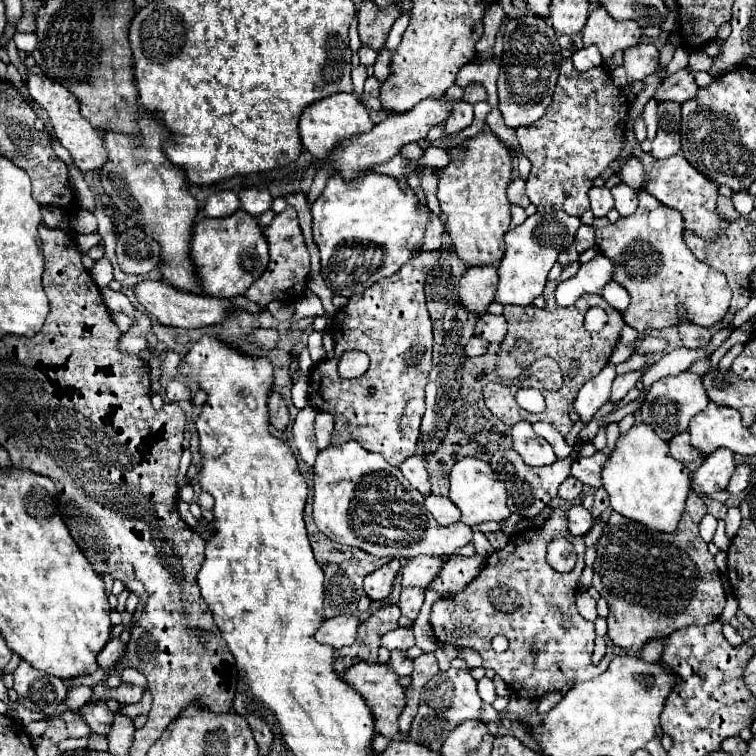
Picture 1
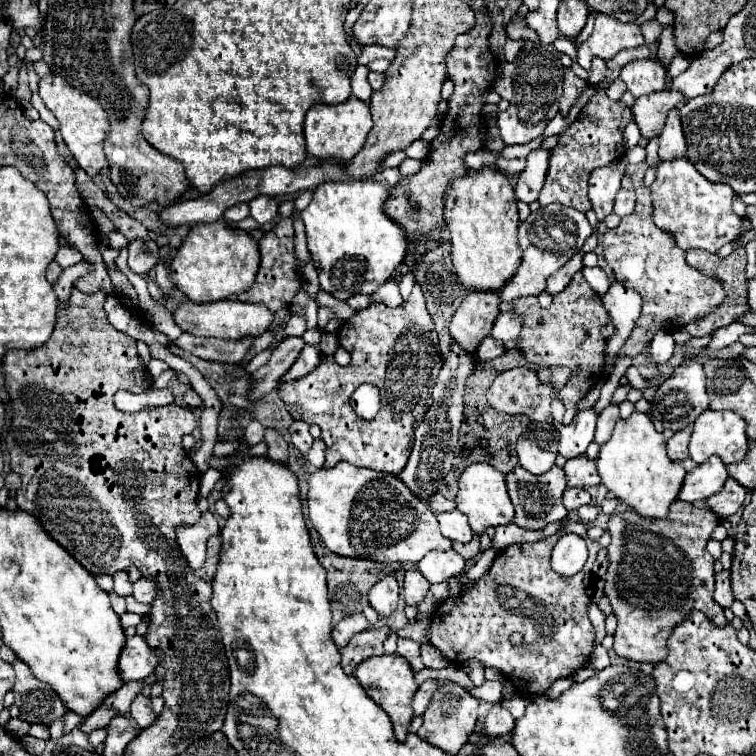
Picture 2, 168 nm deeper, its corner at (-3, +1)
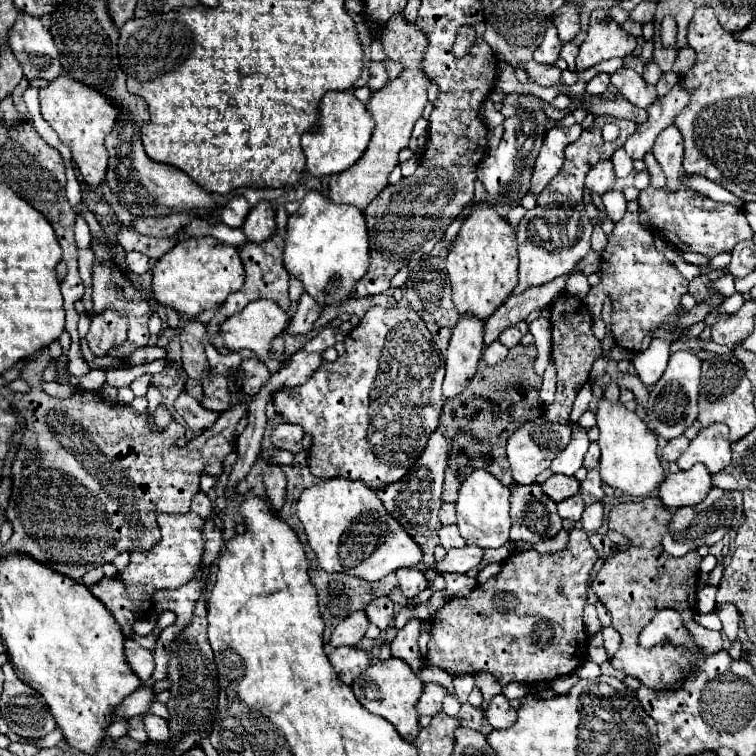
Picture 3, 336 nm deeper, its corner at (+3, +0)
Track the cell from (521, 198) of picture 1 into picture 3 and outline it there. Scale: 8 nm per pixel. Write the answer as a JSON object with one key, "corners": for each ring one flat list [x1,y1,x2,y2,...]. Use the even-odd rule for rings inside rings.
{"corners":[[572,125,570,129,554,127,546,133,544,145,540,149,540,155,536,159,534,175,532,175,532,193,538,195,544,191,544,187,556,177,564,163,564,149,572,145,582,133,580,125]]}

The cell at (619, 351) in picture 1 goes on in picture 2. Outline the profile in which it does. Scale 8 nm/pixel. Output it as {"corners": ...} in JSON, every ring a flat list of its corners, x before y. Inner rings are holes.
{"corners":[[640,188,636,210,630,216,624,216,618,228,606,230,602,236,604,258,610,264,614,278,642,296,642,314,616,358,636,358,650,344,656,330,676,330,696,322,696,318,712,314,726,298,722,280,694,270,686,262,686,252,674,242,674,238,654,226,652,208,650,188]]}

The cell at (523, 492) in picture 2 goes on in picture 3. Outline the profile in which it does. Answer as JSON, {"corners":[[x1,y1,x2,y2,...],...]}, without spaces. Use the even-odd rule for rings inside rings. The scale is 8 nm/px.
{"corners":[[512,485,512,529,510,529,510,539,512,541,528,541,528,543,538,543,542,539,552,539,558,535,562,529,562,519,556,511,556,503,548,499,542,491,540,485]]}

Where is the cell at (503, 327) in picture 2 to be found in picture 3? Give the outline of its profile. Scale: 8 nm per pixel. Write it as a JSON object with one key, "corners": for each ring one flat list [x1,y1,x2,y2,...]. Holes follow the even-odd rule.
{"corners":[[522,321,522,323,518,323,518,325,514,325,514,327,510,327,510,329,506,329,506,331,502,331,502,335,500,335,500,343,504,343,506,347,516,347,520,341,522,341,522,337,528,333,528,323,526,321]]}

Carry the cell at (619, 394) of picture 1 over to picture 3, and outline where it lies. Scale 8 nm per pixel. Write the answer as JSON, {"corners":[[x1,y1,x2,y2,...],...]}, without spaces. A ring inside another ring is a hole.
{"corners":[[590,443,590,449,584,457,584,469,588,469,588,471,596,469,598,461,600,461,600,447,598,447,598,443]]}

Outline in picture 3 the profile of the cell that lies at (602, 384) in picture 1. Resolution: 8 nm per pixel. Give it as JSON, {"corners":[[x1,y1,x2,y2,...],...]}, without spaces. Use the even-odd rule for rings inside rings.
{"corners":[[572,425,572,441,568,443,568,447,552,461,550,469,552,473,560,473,560,475,574,475,584,461,584,455,588,451,588,437,586,431,580,429,578,425]]}

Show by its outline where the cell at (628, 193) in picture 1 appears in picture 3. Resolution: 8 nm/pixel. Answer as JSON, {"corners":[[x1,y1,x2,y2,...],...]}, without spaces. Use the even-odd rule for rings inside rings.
{"corners":[[608,191,602,197,602,201,604,201,604,209,608,213,608,219,612,223,618,223,626,213,626,199,624,199,622,191]]}

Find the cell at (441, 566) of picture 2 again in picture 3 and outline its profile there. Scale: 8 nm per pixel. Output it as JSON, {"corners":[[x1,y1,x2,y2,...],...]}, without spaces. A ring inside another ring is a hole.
{"corners":[[466,545,462,549,448,551,446,553,446,559,440,565,434,565,434,567,438,569,438,573,446,573,446,571,452,571,452,573,468,573,470,569,474,569,482,561,482,555,484,555,484,549]]}

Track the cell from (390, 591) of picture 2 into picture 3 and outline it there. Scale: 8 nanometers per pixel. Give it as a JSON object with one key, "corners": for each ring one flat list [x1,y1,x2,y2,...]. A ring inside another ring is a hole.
{"corners":[[378,597,374,599,368,607,366,607,366,615,370,619,372,625,376,625,378,629,388,629,394,621,394,611,392,611,392,601,390,597]]}

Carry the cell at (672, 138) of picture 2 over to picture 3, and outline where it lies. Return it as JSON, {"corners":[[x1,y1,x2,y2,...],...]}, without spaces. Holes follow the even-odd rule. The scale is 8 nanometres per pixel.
{"corners":[[670,125,666,127,656,143,654,143,654,157,656,161,660,163,666,179,668,179,668,189,670,191,678,191,680,189,680,173,682,173,682,151,684,151,684,145,682,145,682,135,680,131]]}

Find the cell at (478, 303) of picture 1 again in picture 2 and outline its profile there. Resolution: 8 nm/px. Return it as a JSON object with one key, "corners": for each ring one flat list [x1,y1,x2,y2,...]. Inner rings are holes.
{"corners":[[496,290,468,292,462,304,456,308,450,322,450,336,462,348,476,352,478,344,490,334,498,316,500,296]]}

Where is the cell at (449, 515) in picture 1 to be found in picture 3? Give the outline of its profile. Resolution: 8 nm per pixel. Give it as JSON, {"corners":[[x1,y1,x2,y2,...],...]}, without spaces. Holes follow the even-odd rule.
{"corners":[[442,525,440,531,438,531,438,535,440,535,440,543,442,543,442,547,446,551,454,549,454,547,464,547,466,545,466,541,460,535,460,531,458,531,456,525]]}

